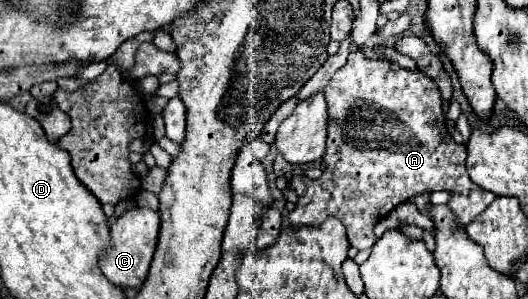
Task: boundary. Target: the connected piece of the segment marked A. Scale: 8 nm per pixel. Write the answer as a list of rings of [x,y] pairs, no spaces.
[[[355,51],[355,53],[349,55],[345,67],[341,67],[341,69],[331,77],[331,81],[327,83],[327,87],[325,87],[321,93],[325,95],[327,111],[329,111],[329,137],[327,137],[327,149],[325,149],[325,157],[323,157],[323,159],[325,159],[325,171],[323,171],[323,175],[321,175],[319,179],[315,179],[315,181],[311,181],[311,179],[299,179],[299,175],[293,177],[293,189],[295,189],[295,193],[297,193],[299,199],[297,199],[295,211],[289,215],[291,227],[319,225],[319,223],[323,223],[325,219],[335,217],[335,219],[339,219],[339,221],[345,225],[345,229],[347,229],[347,239],[349,239],[349,245],[351,245],[351,247],[355,247],[355,249],[371,249],[371,247],[373,247],[373,241],[375,241],[375,235],[373,235],[375,223],[377,223],[379,219],[383,219],[383,217],[385,217],[391,209],[395,209],[399,203],[405,203],[405,201],[413,199],[413,197],[419,195],[421,191],[441,191],[441,189],[451,191],[453,197],[451,197],[451,201],[449,201],[449,207],[453,209],[453,213],[455,213],[455,217],[457,217],[457,221],[459,221],[461,225],[469,225],[469,223],[471,223],[477,215],[481,215],[481,213],[489,207],[489,203],[495,199],[493,193],[477,187],[477,185],[469,179],[467,169],[465,169],[465,145],[457,145],[457,143],[453,141],[453,137],[447,133],[447,129],[445,129],[445,119],[443,119],[441,91],[439,91],[437,83],[435,83],[431,77],[427,77],[423,71],[419,71],[419,69],[405,69],[405,67],[393,63],[393,61],[387,61],[387,59],[369,59],[363,51]]]

